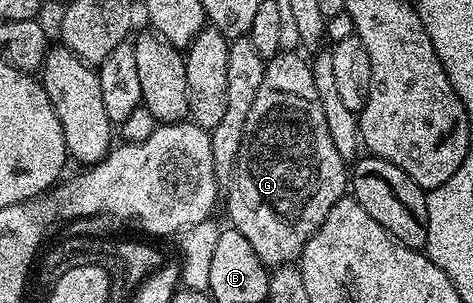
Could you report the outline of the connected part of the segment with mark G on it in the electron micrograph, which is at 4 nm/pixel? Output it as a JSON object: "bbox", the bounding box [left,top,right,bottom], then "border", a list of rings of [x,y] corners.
{"bbox":[224,50,348,270],"border":[[[283,50],[266,61],[264,82],[260,82],[260,90],[256,90],[256,102],[252,102],[252,114],[248,114],[248,122],[244,122],[244,134],[240,142],[238,161],[234,163],[234,174],[228,184],[230,189],[227,192],[225,189],[224,192],[224,198],[226,194],[226,212],[230,215],[229,227],[235,228],[237,232],[244,234],[244,238],[248,238],[248,242],[252,242],[252,250],[256,250],[256,254],[260,254],[260,262],[264,262],[271,270],[279,266],[293,265],[301,257],[308,238],[312,238],[312,234],[316,234],[320,222],[324,222],[324,218],[328,218],[328,210],[332,210],[332,206],[336,206],[336,202],[343,199],[348,192],[347,161],[342,160],[340,154],[336,154],[336,145],[328,135],[328,122],[324,122],[324,106],[320,106],[316,94],[316,82],[312,82],[312,70],[307,57],[297,56],[298,54],[294,50]]]}

